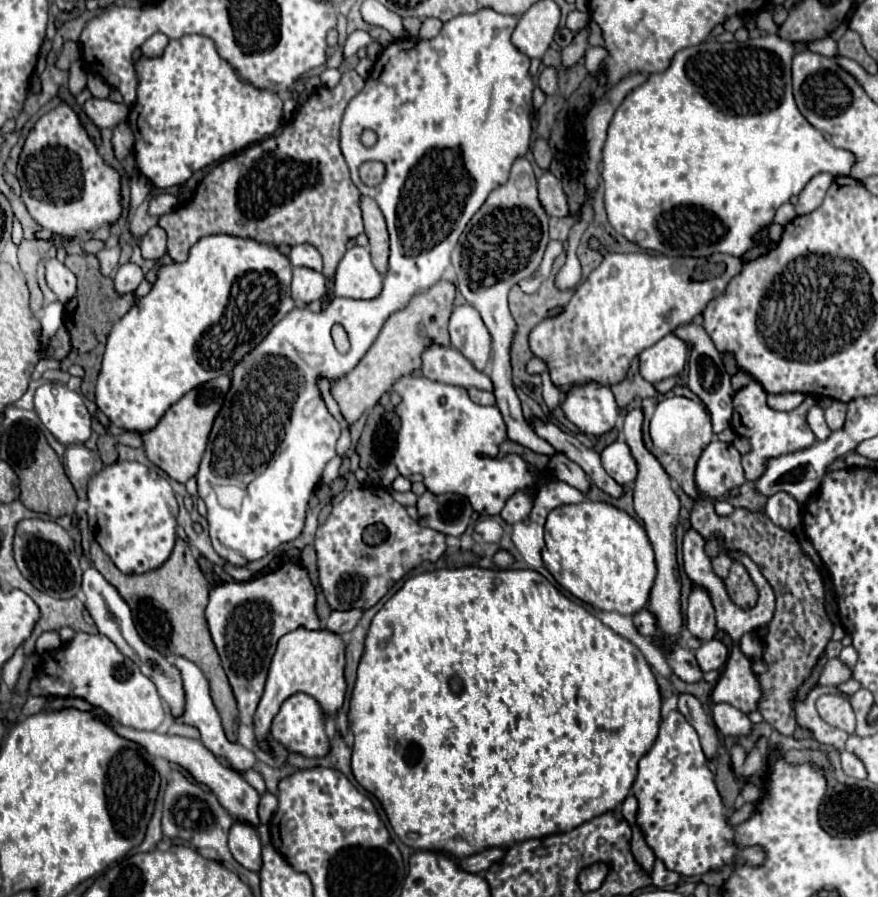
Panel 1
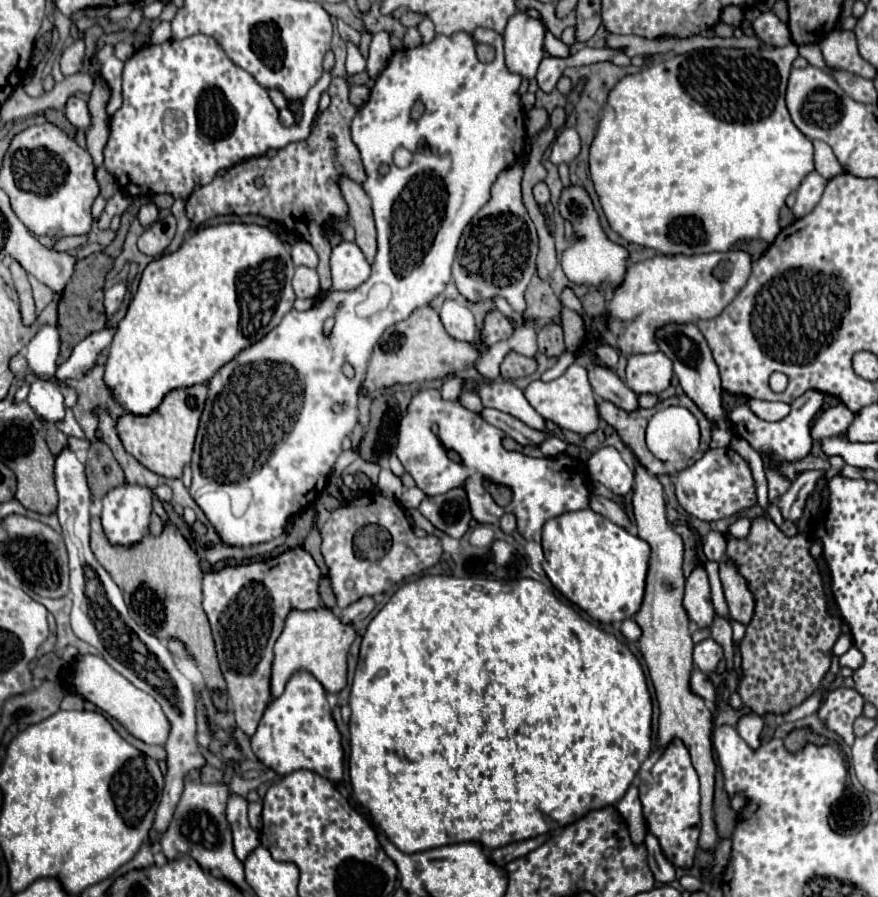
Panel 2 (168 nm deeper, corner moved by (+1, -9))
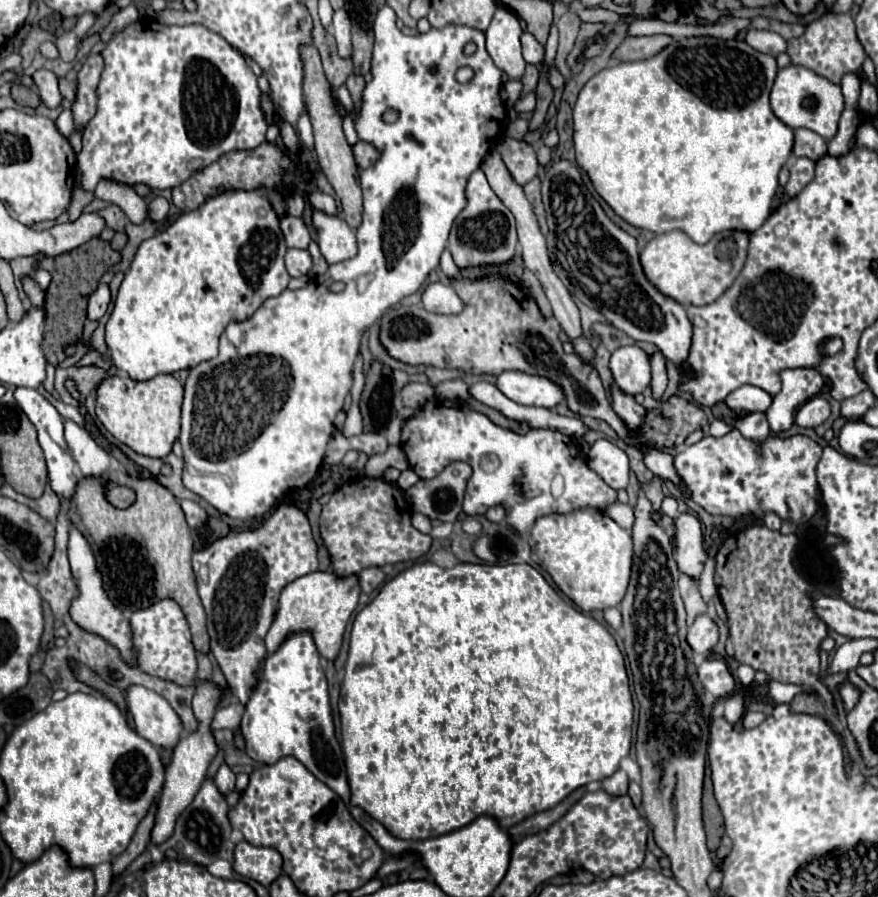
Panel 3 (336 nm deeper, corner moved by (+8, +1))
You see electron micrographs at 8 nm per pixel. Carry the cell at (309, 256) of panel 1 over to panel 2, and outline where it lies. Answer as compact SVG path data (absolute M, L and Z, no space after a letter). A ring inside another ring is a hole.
M298 240L292 246L292 260L294 260L294 266L308 266L308 268L318 266L318 256L316 256L314 248L304 240Z

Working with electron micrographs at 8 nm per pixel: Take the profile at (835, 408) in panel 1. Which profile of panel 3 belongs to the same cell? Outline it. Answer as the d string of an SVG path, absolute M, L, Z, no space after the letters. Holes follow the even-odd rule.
M815 396L811 400L807 400L795 414L795 422L803 428L815 428L819 424L823 424L831 414L829 402L821 396Z

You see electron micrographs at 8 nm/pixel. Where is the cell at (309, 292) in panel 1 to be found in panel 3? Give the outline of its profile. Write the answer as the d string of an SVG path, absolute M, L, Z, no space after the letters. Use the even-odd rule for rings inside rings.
M289 248L287 250L287 256L285 256L285 266L287 266L287 272L297 278L297 276L303 276L311 270L311 256L307 250L297 250L297 248Z

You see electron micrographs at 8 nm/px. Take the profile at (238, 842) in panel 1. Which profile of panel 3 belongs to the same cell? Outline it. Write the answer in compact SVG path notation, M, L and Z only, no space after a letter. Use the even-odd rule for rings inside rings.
M223 762L215 774L215 786L219 788L221 794L227 794L231 790L235 790L235 774L231 772L231 768Z

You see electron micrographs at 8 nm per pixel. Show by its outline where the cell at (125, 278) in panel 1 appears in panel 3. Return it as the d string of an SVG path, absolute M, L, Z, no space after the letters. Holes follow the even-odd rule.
M99 284L99 288L89 296L89 306L87 306L87 318L89 320L99 320L111 302L111 292L107 284Z

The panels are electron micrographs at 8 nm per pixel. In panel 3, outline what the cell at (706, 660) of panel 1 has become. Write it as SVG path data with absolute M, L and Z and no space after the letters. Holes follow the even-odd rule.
M699 614L689 628L687 642L697 654L709 654L719 640L719 630L709 614Z

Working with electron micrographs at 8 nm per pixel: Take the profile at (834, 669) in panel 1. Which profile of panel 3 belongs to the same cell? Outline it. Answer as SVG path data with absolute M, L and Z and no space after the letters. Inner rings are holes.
M749 710L749 712L745 712L745 716L743 716L743 726L745 726L745 728L755 728L755 726L759 726L763 720L765 720L765 714L763 714L763 712Z

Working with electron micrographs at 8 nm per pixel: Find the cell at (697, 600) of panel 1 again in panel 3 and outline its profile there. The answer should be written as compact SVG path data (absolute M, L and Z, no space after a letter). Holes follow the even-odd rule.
M683 512L677 518L677 566L687 576L699 580L707 552L703 546L703 524L695 514Z

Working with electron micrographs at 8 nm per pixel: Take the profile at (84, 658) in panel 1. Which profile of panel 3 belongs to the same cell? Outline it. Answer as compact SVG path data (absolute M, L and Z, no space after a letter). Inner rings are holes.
M131 686L127 690L127 704L135 718L137 734L159 748L171 750L177 746L183 722L161 694L143 686Z

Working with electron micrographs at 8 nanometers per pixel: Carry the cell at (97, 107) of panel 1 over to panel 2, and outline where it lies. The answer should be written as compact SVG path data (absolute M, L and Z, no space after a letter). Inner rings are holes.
M72 96L66 106L66 118L80 130L88 130L92 126L92 116L88 112L88 104L82 98Z

